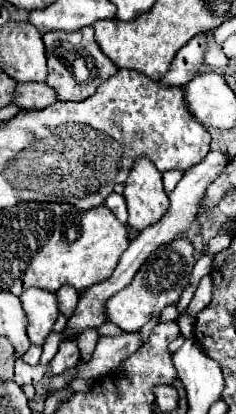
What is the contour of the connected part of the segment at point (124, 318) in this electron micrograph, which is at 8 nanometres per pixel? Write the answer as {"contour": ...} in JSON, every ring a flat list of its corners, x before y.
{"contour":[[175,238,173,242,157,248,139,268,135,274,133,282,113,294,103,310,107,314,107,320,115,326,119,326,123,332,135,332,143,328,147,322,151,322,165,306,175,304,181,298,181,292,185,290,189,282,189,272,193,270,195,260,193,260,193,246,185,238]]}

